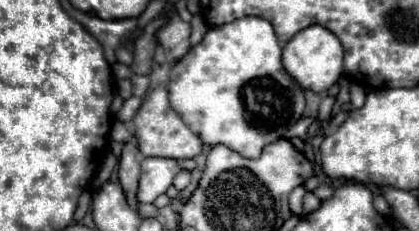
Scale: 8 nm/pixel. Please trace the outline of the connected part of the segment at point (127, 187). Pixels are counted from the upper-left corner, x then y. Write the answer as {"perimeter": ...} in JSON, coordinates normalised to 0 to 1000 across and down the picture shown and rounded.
{"perimeter":[[[313,597],[308,615],[298,615],[289,684],[284,684],[284,797],[317,909],[327,909],[322,831],[327,831],[327,797],[332,797],[332,693],[337,693],[337,667],[332,667],[327,615],[322,615],[322,597]]]}

